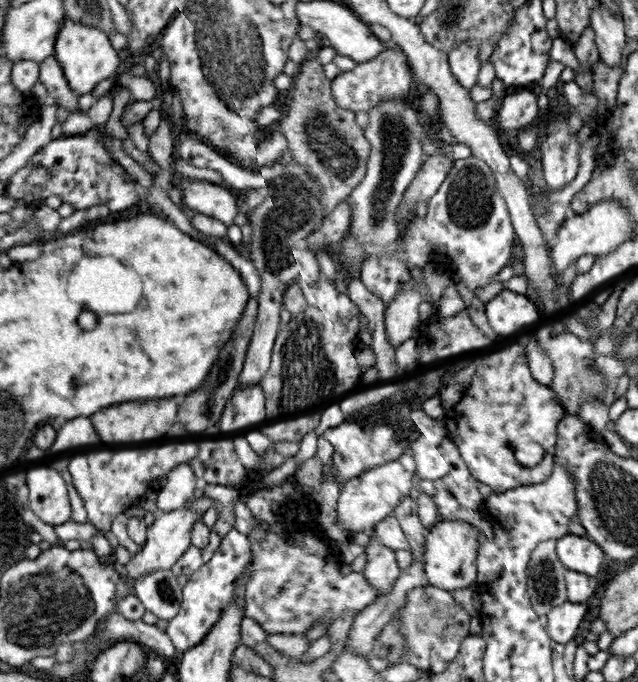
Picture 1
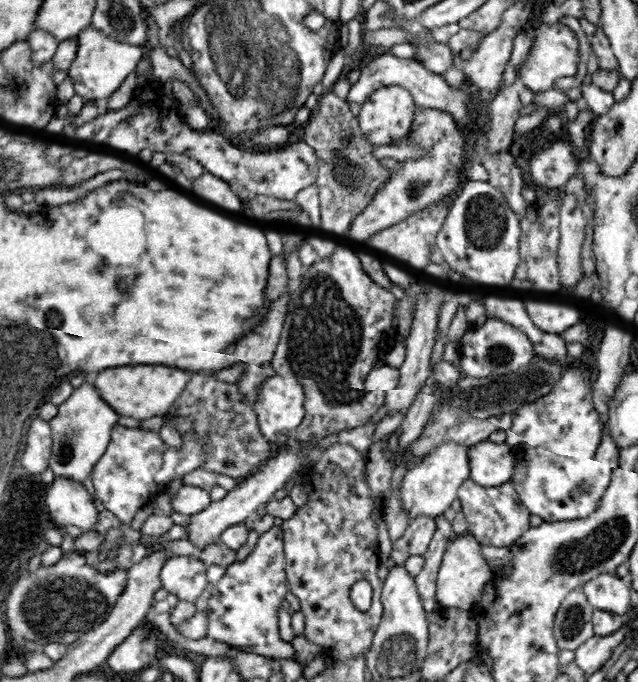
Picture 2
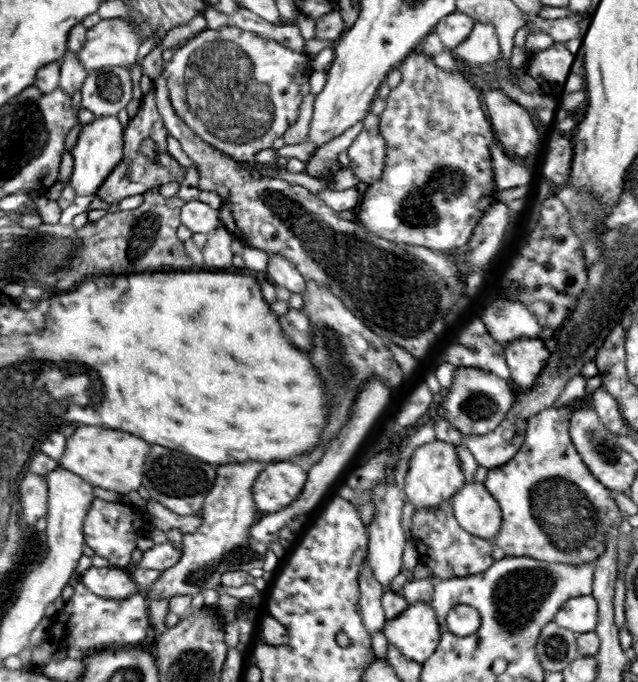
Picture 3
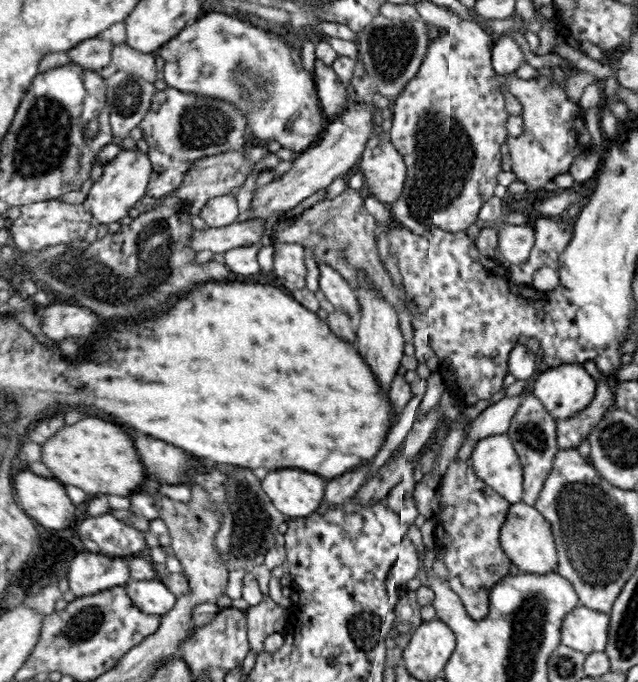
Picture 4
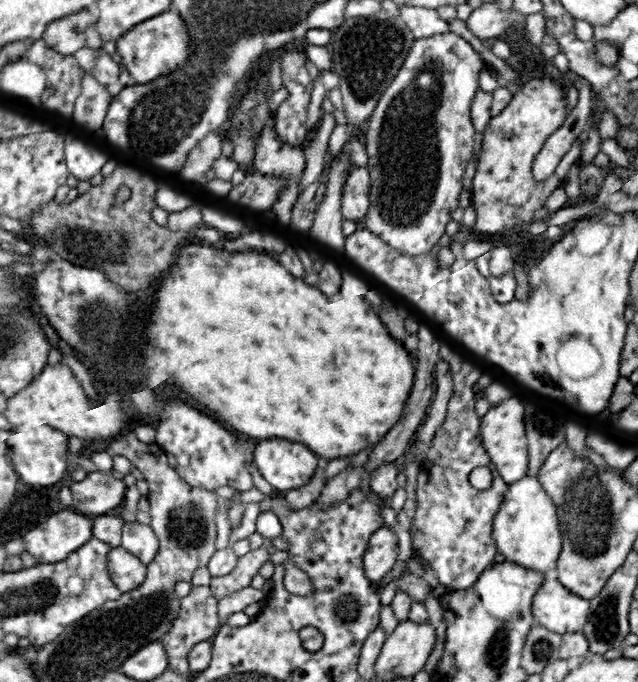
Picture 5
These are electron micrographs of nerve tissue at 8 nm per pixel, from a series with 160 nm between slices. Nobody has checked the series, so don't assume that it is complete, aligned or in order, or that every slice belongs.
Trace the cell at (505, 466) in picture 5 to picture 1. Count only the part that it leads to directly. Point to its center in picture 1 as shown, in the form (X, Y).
(372, 496)

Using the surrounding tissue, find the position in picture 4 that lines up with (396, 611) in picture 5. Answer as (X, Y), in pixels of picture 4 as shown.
(409, 620)

